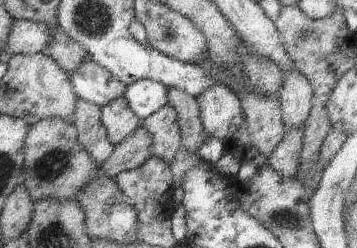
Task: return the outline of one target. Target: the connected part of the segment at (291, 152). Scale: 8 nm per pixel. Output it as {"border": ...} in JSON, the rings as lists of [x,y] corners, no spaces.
{"border":[[[304,127],[299,130],[286,129],[285,136],[275,149],[274,155],[267,158],[268,165],[283,178],[296,179],[304,136]]]}

